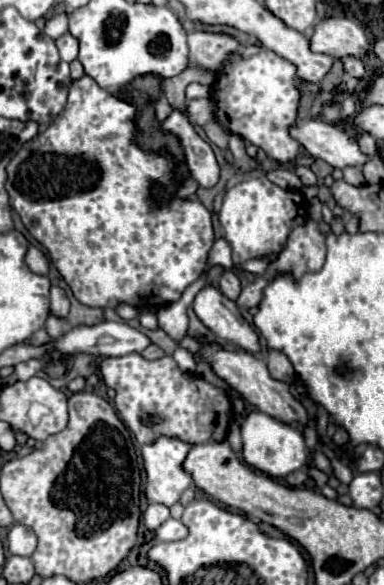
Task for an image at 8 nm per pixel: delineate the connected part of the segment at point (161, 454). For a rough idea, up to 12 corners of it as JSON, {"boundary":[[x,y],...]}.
{"boundary":[[157,438],[141,448],[145,496],[171,508],[191,486],[181,462],[191,444]]}

